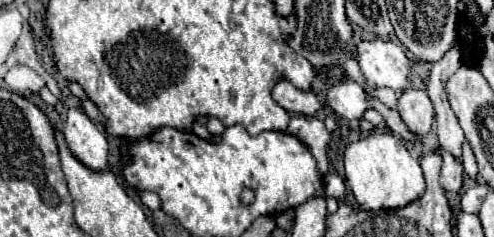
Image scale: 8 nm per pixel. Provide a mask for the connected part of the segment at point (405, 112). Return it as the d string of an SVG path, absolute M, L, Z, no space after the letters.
M409 89L407 93L403 93L399 97L397 111L405 125L419 137L425 137L435 123L433 103L423 89Z

